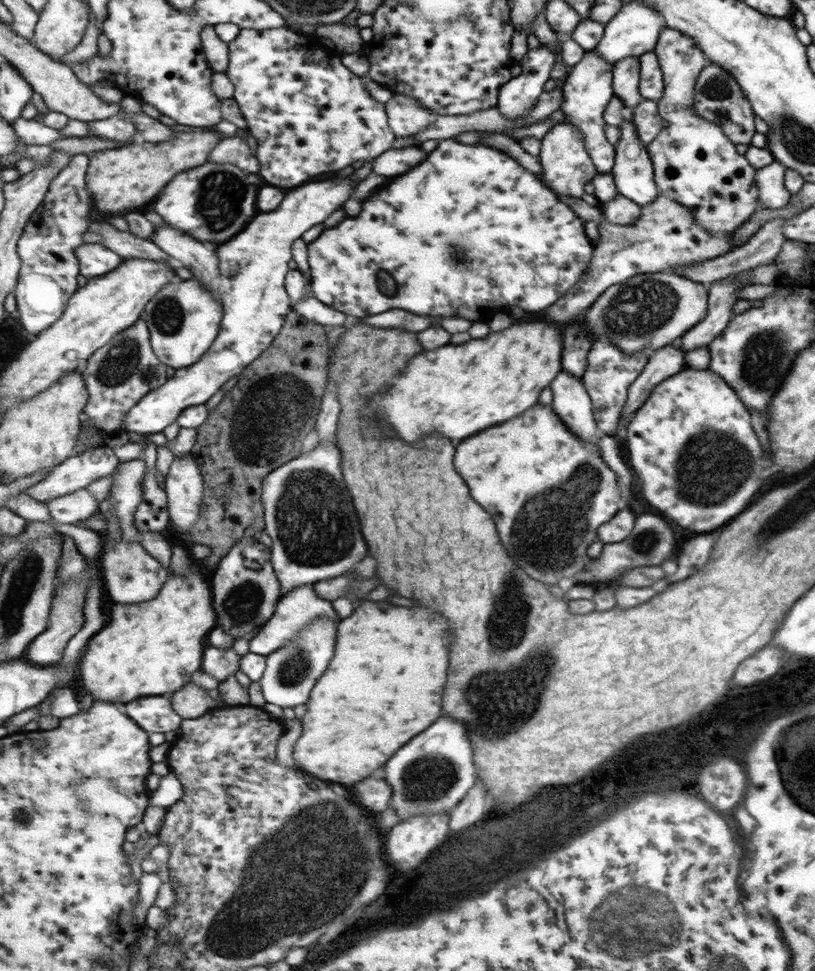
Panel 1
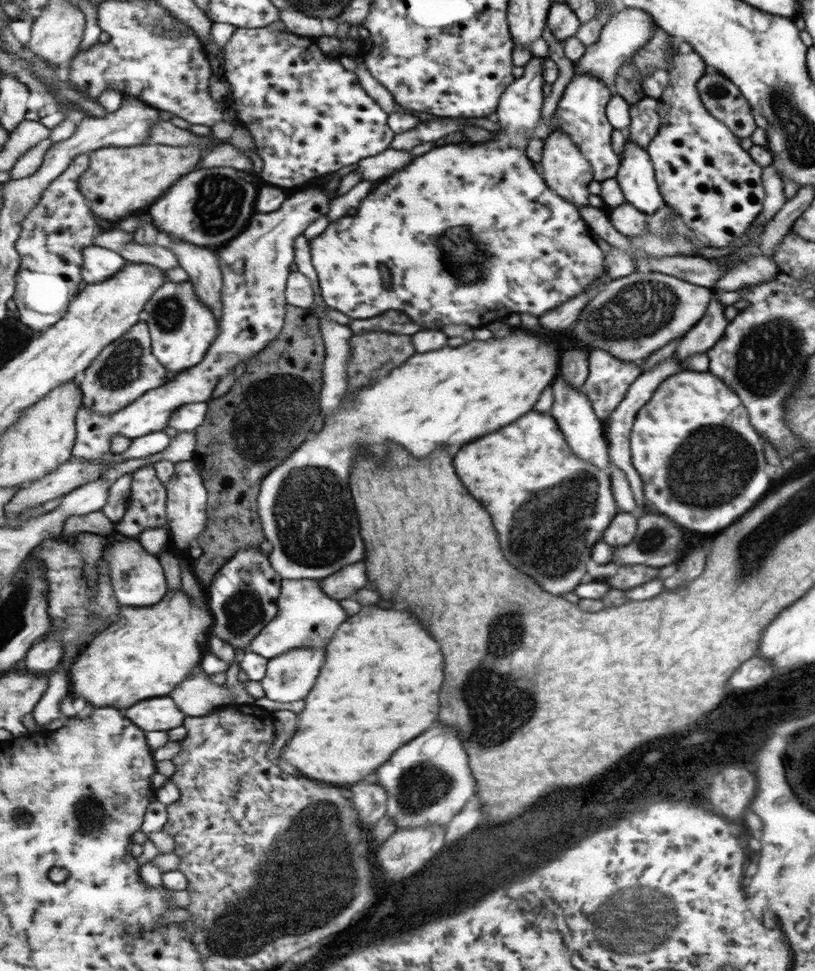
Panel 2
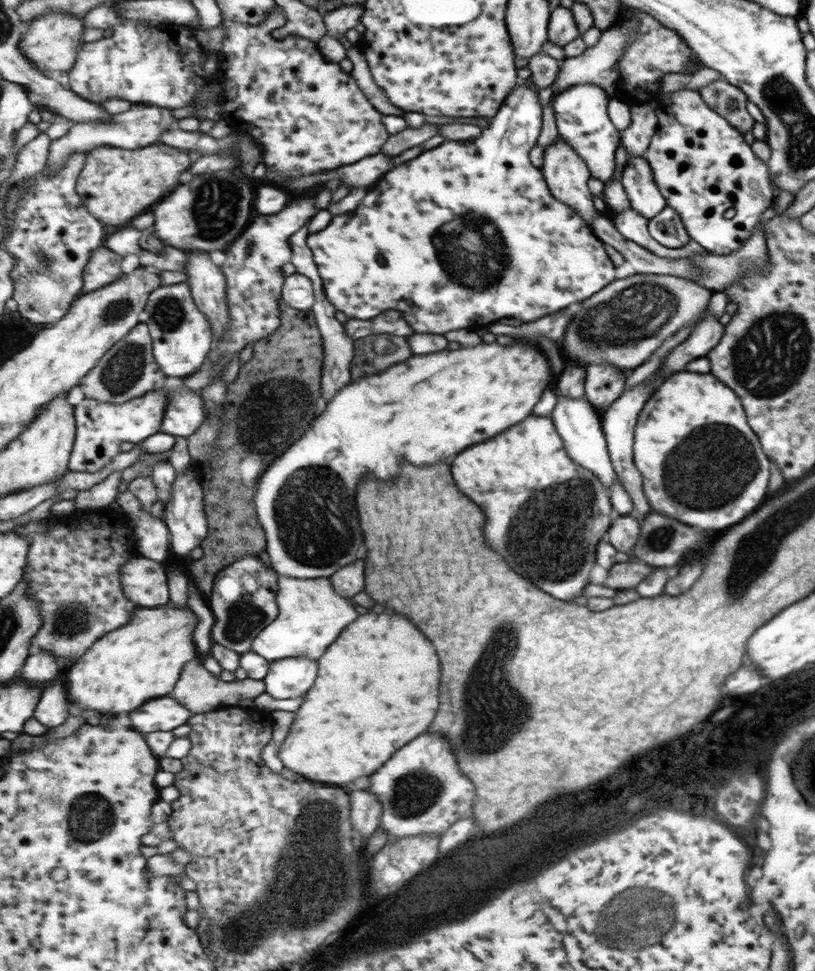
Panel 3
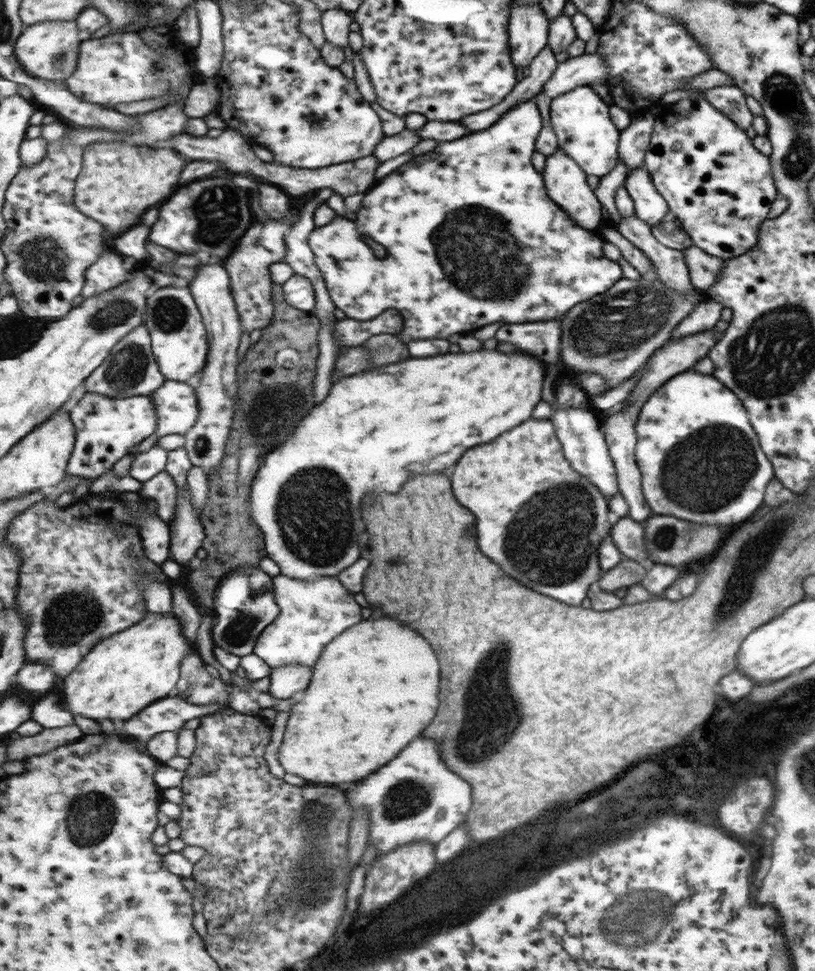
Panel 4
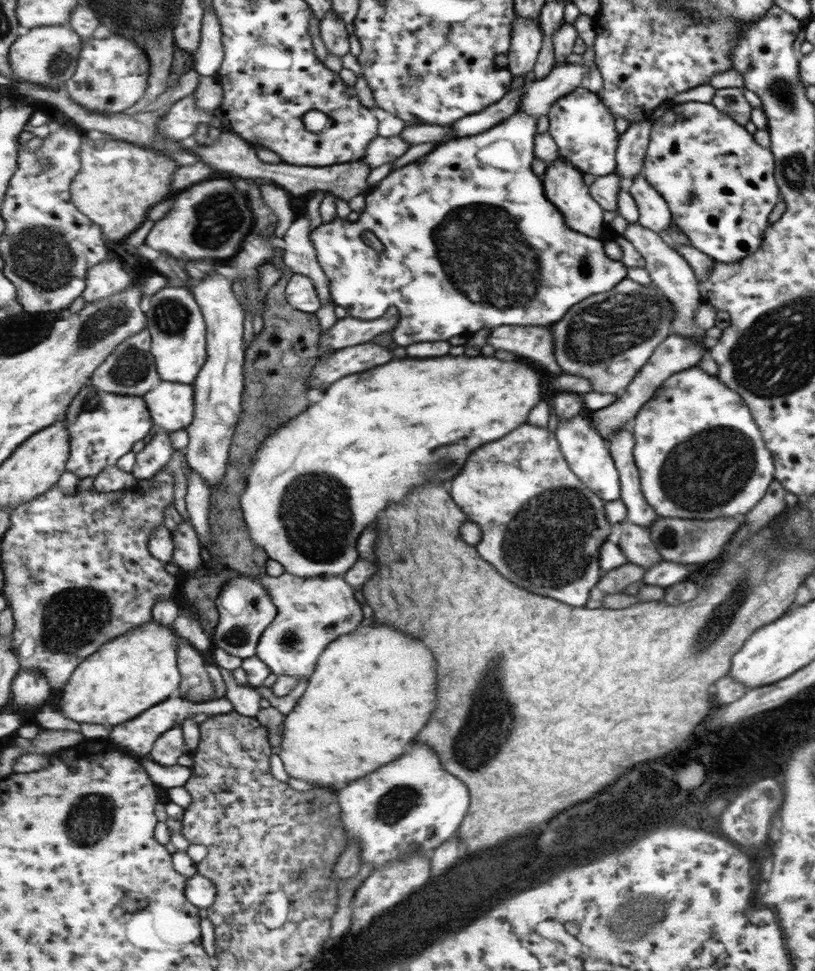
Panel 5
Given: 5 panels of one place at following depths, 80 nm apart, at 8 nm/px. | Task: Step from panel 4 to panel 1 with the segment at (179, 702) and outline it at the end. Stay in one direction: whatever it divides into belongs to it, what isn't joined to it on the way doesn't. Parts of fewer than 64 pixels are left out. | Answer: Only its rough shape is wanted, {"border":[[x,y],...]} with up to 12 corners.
{"border":[[170,696],[125,704],[127,716],[148,733],[175,732],[184,718]]}

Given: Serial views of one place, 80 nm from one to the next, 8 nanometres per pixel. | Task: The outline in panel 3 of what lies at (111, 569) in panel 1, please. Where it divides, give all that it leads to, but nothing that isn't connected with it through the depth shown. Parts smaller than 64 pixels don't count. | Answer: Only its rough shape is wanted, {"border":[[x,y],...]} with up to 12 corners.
{"border":[[135,555],[120,568],[139,607],[170,604],[166,566]]}

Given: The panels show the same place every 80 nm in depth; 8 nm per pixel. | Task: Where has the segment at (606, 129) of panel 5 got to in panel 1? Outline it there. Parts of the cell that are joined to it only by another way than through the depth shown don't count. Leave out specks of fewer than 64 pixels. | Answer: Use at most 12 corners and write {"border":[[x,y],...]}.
{"border":[[585,51],[564,84],[565,122],[580,129],[599,174],[615,166],[602,112],[612,66]]}

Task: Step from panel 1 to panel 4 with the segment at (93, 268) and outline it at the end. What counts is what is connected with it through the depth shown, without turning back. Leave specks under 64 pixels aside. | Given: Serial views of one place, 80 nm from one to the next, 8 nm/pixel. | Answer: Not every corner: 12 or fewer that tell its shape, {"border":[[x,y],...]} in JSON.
{"border":[[106,250],[87,268],[81,296],[97,296],[132,278],[121,254]]}

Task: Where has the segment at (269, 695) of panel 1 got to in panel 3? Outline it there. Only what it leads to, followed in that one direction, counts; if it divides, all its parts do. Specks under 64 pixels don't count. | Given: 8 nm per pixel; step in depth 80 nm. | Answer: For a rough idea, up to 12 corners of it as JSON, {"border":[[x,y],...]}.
{"border":[[289,657],[270,663],[266,692],[277,700],[306,696],[319,661]]}

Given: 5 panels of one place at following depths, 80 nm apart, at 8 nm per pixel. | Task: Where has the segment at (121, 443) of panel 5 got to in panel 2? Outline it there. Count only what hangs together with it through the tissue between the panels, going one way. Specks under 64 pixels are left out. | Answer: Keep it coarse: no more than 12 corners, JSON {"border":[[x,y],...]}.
{"border":[[321,188],[218,252],[224,311],[204,362],[119,412],[83,404],[78,459],[164,431],[185,404],[284,330],[296,240],[329,214]]}

